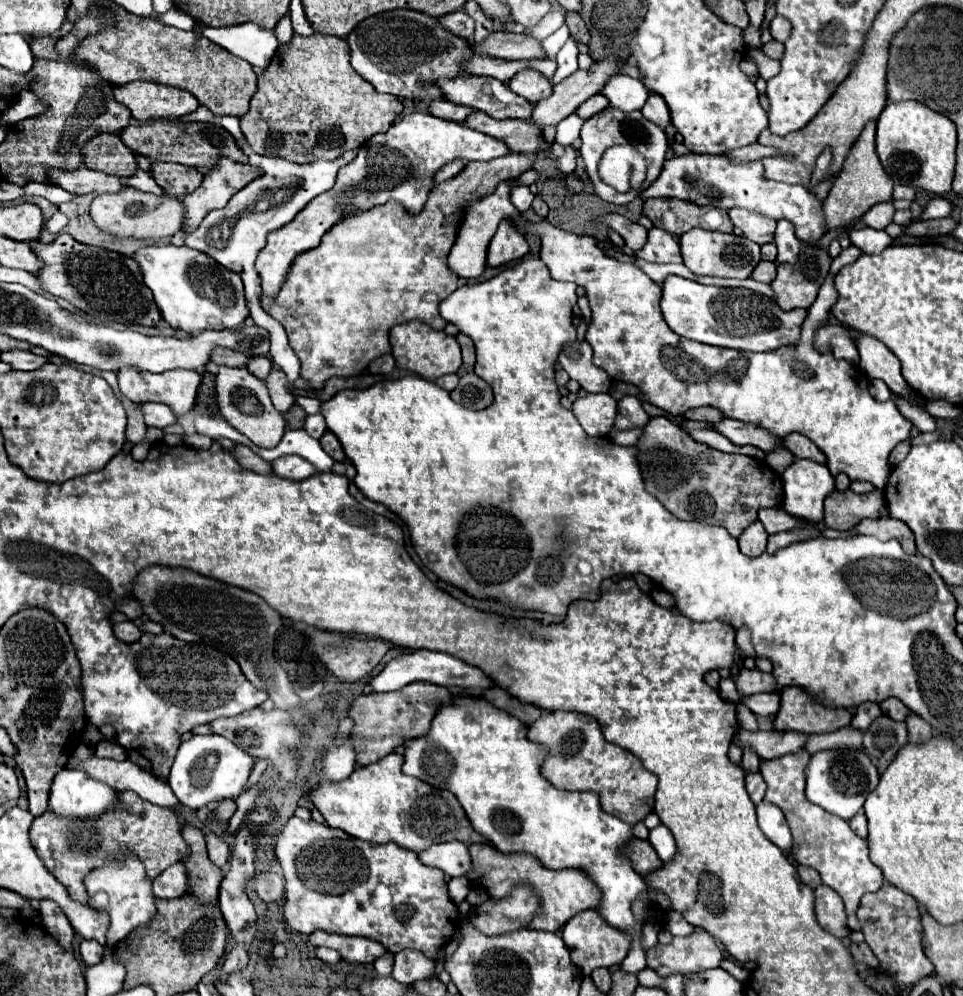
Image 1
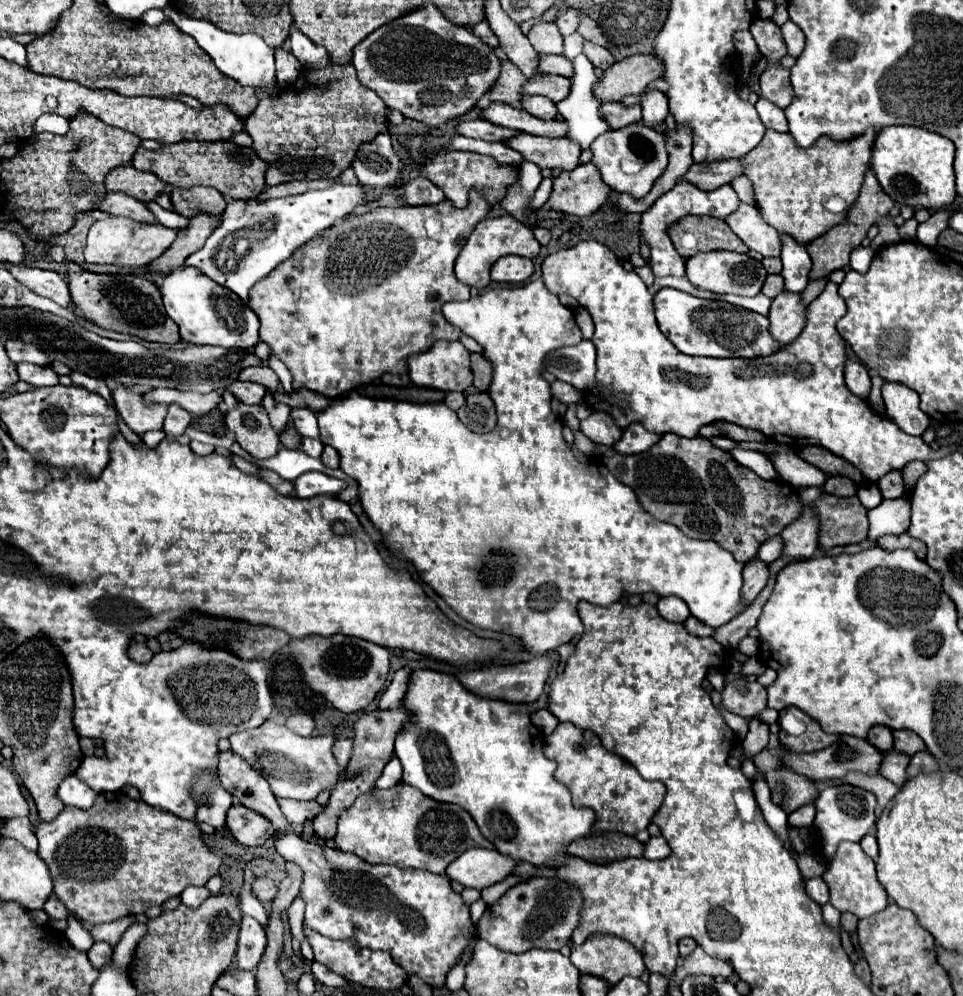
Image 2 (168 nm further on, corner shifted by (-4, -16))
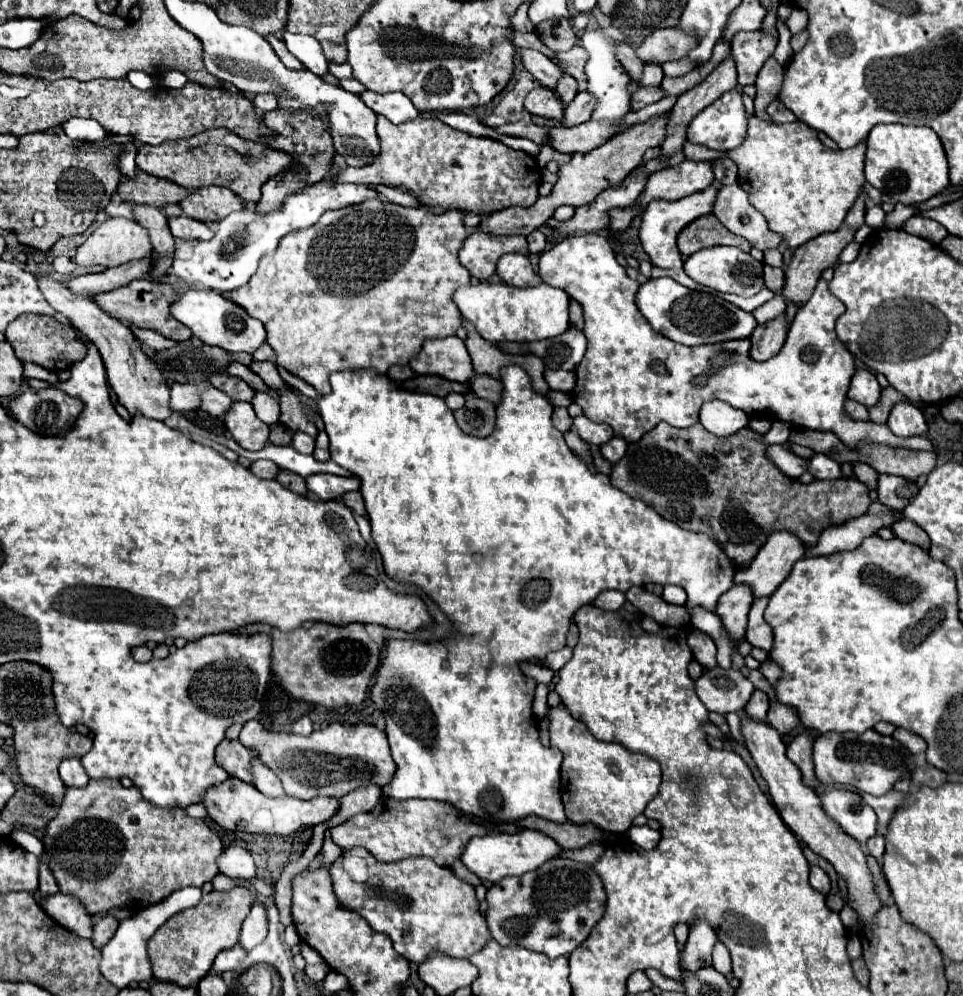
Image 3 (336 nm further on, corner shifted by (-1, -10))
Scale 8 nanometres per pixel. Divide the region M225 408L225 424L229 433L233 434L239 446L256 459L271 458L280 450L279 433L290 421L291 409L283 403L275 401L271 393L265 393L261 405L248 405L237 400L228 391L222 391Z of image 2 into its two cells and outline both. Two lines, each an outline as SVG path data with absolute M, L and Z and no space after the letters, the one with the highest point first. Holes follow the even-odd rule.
M222 391L225 424L239 446L256 459L271 458L280 450L279 433L271 427L263 405L248 405Z
M269 392L265 393L265 397L263 397L261 405L263 405L263 408L267 411L271 427L273 427L277 433L283 431L288 424L288 421L291 420L290 415L292 408L275 401L275 397Z

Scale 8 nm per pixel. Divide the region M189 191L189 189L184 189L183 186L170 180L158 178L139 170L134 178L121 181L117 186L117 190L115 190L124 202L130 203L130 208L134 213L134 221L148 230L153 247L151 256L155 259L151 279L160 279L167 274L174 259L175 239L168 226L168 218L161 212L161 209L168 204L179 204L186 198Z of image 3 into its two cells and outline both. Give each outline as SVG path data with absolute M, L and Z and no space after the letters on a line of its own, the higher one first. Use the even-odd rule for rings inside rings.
M139 170L134 178L121 181L115 190L124 202L151 205L159 209L168 204L179 204L189 191L170 180Z
M130 203L134 221L148 230L155 259L151 279L160 279L171 268L175 252L175 239L168 226L168 218L161 209L151 205Z

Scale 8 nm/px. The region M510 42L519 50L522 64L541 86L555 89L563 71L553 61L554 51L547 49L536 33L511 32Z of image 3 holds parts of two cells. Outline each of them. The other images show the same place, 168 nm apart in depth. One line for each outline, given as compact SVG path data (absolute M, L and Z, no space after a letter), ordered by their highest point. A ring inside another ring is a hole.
M513 31L509 36L509 40L517 50L522 48L539 50L542 51L543 54L548 55L551 59L553 59L555 55L554 51L547 49L546 45L543 44L541 40L539 40L538 35L534 33L534 31L530 33Z
M522 48L519 49L522 64L529 74L540 82L541 86L555 89L557 80L563 76L563 71L548 55L542 51Z

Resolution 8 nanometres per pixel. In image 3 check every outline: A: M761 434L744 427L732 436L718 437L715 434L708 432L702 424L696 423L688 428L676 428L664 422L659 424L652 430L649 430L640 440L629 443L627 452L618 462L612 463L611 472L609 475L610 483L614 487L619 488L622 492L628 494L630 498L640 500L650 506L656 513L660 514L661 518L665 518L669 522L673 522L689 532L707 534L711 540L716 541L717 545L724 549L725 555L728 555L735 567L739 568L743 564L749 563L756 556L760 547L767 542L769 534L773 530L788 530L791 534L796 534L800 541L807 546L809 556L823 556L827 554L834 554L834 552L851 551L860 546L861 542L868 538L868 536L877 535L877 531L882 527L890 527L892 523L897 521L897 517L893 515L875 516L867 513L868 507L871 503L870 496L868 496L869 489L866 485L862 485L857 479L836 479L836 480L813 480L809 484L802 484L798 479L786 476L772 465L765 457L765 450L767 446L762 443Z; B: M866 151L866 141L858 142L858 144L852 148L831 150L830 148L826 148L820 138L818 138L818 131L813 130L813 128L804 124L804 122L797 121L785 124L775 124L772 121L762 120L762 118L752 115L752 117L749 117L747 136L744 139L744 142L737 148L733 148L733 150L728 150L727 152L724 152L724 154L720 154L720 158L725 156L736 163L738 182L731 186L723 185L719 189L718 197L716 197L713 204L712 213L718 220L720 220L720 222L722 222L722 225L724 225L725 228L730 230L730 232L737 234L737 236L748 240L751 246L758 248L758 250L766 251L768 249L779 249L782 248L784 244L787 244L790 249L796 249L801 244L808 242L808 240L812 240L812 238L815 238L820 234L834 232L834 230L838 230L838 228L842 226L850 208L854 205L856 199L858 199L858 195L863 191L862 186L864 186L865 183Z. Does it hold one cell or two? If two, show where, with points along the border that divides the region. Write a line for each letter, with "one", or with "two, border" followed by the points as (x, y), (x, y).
A: two, border (867, 513), (853, 517), (844, 524), (827, 528), (819, 536), (816, 544), (808, 548)
B: two, border (737, 182), (746, 193), (749, 203), (766, 221), (767, 225), (781, 237), (784, 243)

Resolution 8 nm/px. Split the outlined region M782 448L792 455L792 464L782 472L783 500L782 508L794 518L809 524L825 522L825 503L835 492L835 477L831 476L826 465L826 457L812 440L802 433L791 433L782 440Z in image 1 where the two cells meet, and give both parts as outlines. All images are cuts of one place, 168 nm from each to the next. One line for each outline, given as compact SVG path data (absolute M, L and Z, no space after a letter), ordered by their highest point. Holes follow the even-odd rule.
M791 433L782 440L782 448L787 449L793 458L815 460L826 463L826 457L812 440L802 433Z
M793 458L792 464L781 475L782 508L794 518L809 524L823 524L825 522L826 498L836 490L835 477L829 473L826 463L821 464L811 459Z

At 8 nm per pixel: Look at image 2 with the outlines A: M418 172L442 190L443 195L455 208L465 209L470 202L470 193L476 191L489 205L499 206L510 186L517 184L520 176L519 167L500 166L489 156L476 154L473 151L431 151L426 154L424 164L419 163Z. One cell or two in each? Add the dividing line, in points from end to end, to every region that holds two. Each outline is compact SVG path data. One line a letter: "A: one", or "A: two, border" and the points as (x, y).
A: one

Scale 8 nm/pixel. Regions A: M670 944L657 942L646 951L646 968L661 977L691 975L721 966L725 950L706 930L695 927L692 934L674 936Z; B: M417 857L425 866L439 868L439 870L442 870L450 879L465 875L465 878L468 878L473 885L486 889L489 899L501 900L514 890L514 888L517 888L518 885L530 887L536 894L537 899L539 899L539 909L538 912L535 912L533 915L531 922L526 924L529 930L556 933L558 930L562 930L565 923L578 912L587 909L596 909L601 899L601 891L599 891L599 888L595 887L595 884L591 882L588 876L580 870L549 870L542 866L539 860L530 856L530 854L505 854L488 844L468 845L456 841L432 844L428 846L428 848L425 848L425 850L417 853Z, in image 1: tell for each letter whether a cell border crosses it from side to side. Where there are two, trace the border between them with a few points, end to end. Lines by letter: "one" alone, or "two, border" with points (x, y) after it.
A: one
B: two, border (468, 845), (470, 868), (463, 874)

